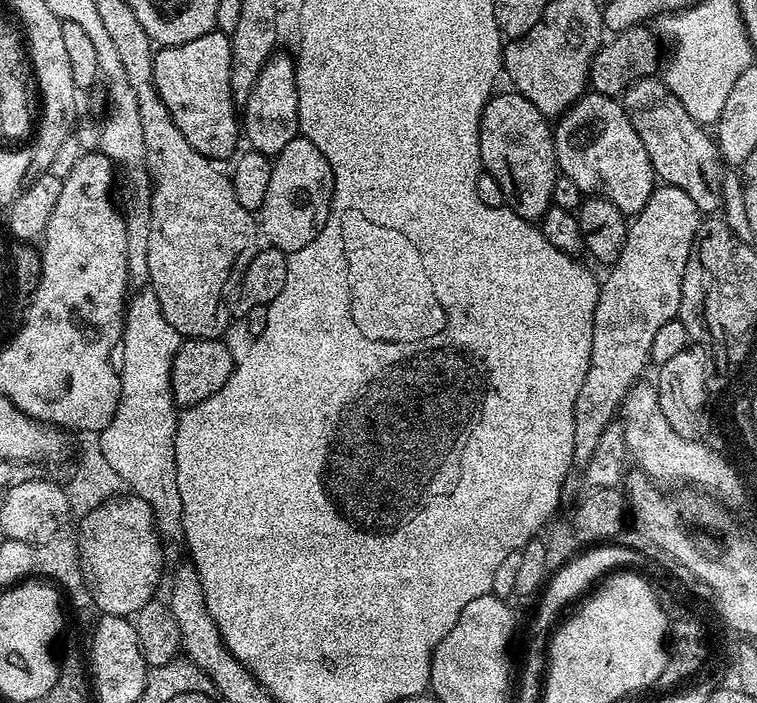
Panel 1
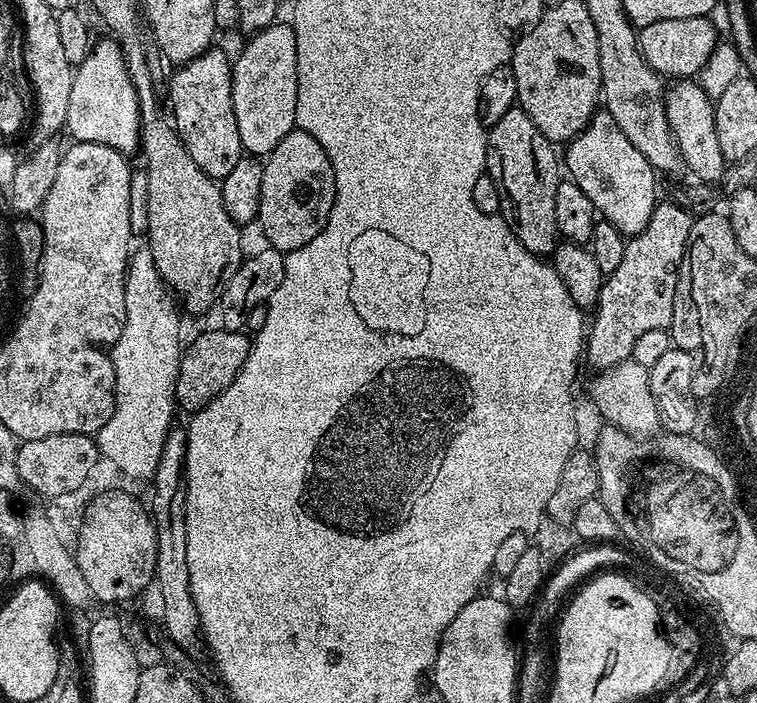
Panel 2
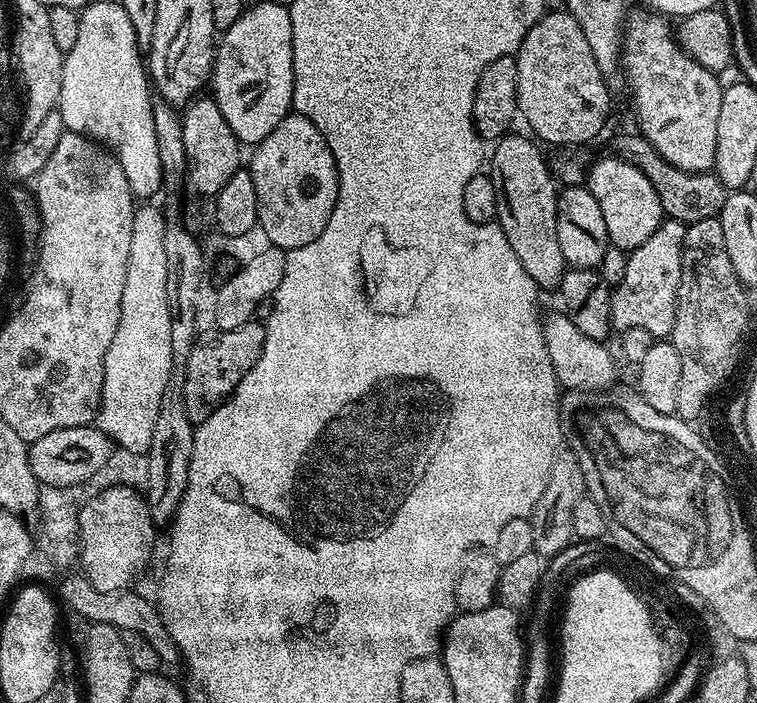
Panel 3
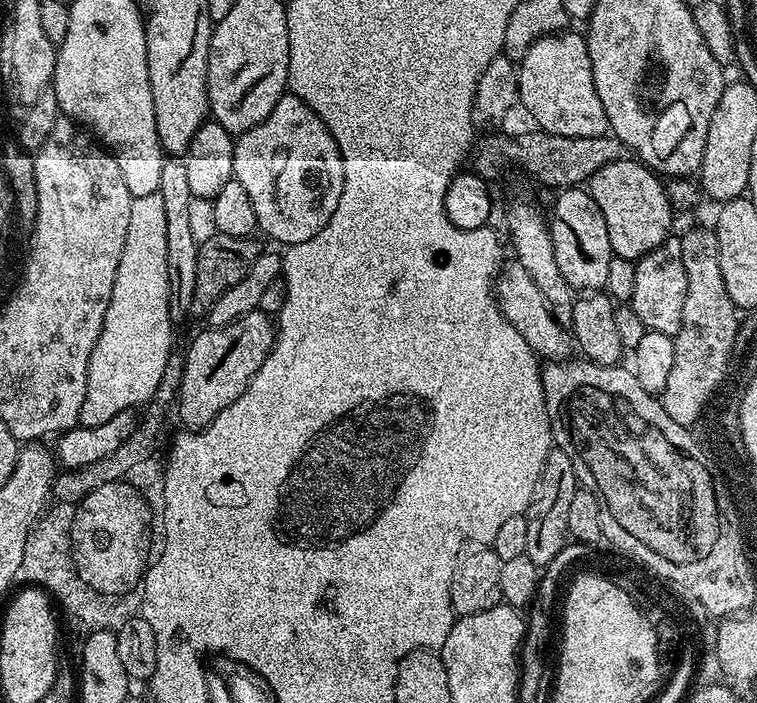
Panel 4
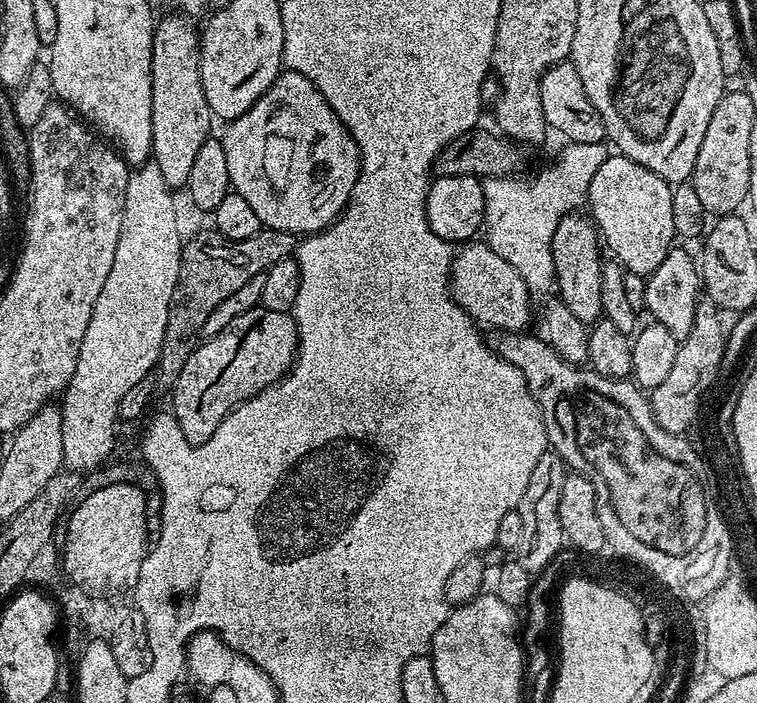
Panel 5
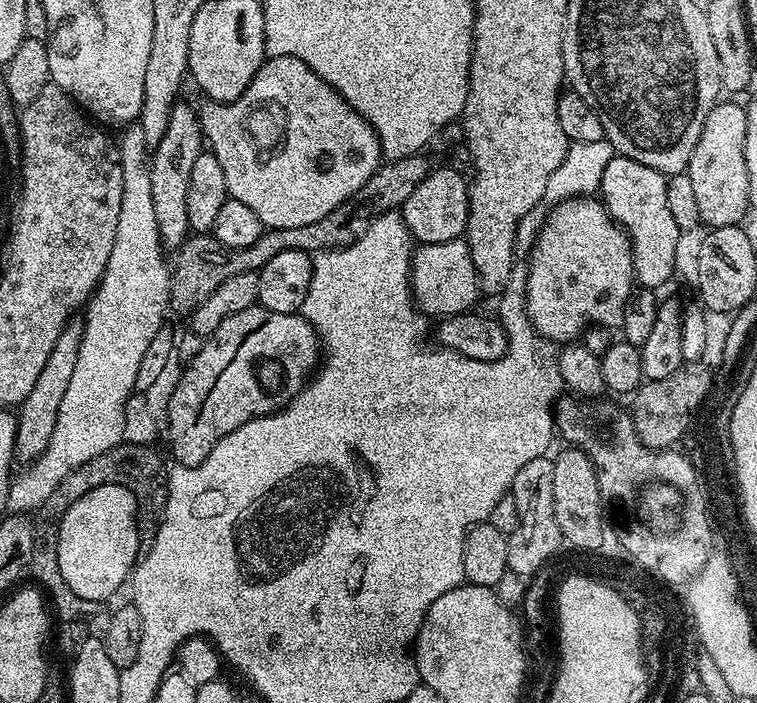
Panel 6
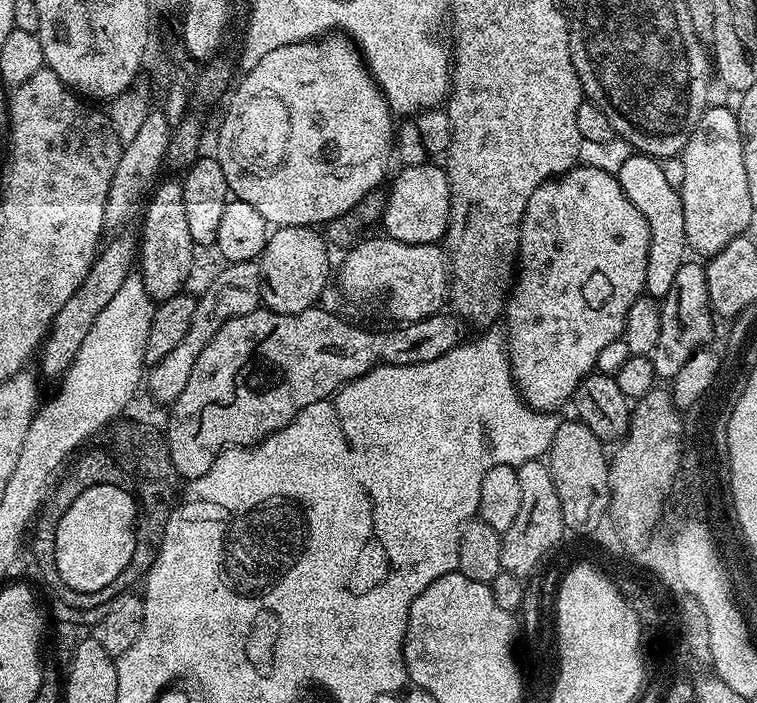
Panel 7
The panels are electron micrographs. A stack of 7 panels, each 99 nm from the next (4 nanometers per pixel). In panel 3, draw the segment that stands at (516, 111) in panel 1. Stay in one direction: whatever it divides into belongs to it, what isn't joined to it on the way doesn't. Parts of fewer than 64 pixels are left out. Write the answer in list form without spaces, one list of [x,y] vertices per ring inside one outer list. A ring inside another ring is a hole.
[[[505,134],[497,139],[496,149],[490,152],[490,175],[498,198],[496,220],[506,234],[506,242],[510,242],[514,254],[518,254],[518,262],[522,262],[526,274],[534,278],[541,290],[556,290],[566,271],[558,244],[558,181],[550,164],[544,161],[537,141],[527,135],[512,135]]]

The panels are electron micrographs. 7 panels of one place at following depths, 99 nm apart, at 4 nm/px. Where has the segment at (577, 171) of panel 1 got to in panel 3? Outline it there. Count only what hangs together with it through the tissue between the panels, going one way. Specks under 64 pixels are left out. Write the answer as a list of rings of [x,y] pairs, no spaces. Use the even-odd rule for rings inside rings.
[[[607,154],[593,163],[586,173],[586,187],[598,200],[599,209],[606,220],[606,234],[611,247],[620,248],[624,253],[634,251],[654,230],[658,230],[661,220],[665,219],[658,194],[650,186],[650,178],[642,174],[630,162],[619,160],[615,154]]]

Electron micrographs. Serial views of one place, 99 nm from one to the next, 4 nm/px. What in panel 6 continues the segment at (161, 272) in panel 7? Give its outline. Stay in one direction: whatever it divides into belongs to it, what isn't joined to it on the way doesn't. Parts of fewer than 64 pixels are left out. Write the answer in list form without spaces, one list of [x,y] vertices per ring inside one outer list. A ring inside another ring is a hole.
[[[178,102],[172,107],[169,125],[162,134],[162,142],[150,156],[148,173],[150,190],[154,197],[154,214],[158,217],[158,234],[165,249],[179,249],[190,236],[186,214],[186,193],[190,191],[190,166],[205,151],[206,137],[201,121],[196,121],[196,112],[190,105]]]

